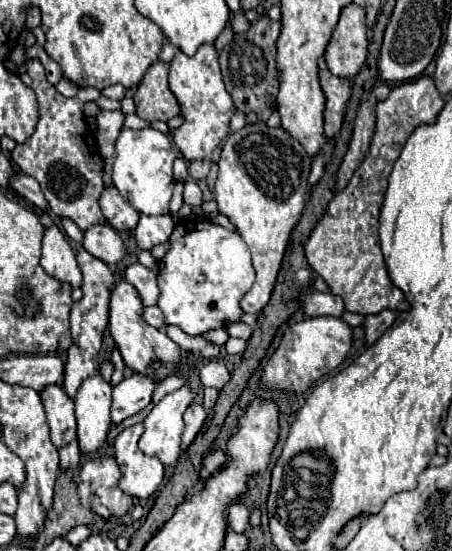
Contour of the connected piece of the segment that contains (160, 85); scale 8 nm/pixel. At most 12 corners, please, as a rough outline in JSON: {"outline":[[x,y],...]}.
{"outline":[[157,62],[135,90],[137,114],[149,122],[181,114],[169,88],[169,64]]}

